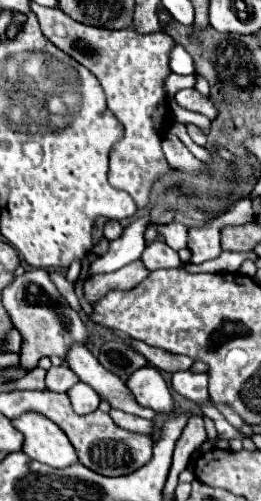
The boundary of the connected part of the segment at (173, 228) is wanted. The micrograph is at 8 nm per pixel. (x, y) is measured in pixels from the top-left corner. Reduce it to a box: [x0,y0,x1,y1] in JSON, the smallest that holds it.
[160,221,188,251]

